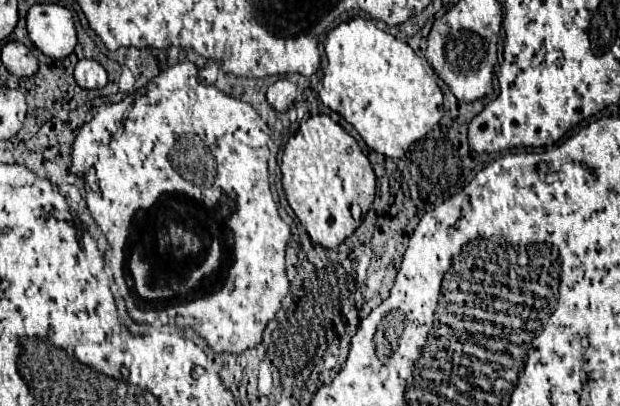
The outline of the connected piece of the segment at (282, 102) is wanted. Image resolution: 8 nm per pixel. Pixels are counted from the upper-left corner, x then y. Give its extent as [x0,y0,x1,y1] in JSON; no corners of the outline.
[266,79,296,111]

